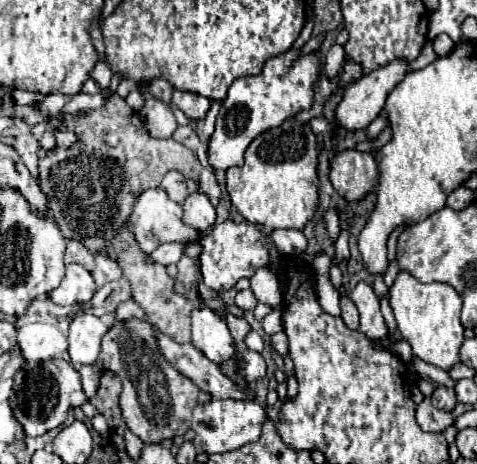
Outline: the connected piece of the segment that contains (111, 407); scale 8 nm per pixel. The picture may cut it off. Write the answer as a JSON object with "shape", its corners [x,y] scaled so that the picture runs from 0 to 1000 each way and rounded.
{"shape":[[[214,802],[214,823],[201,845],[201,853],[189,858],[189,866],[205,879],[205,888],[222,901],[235,927],[264,927],[264,909],[252,892],[247,853],[256,845],[256,823],[239,802]]]}

